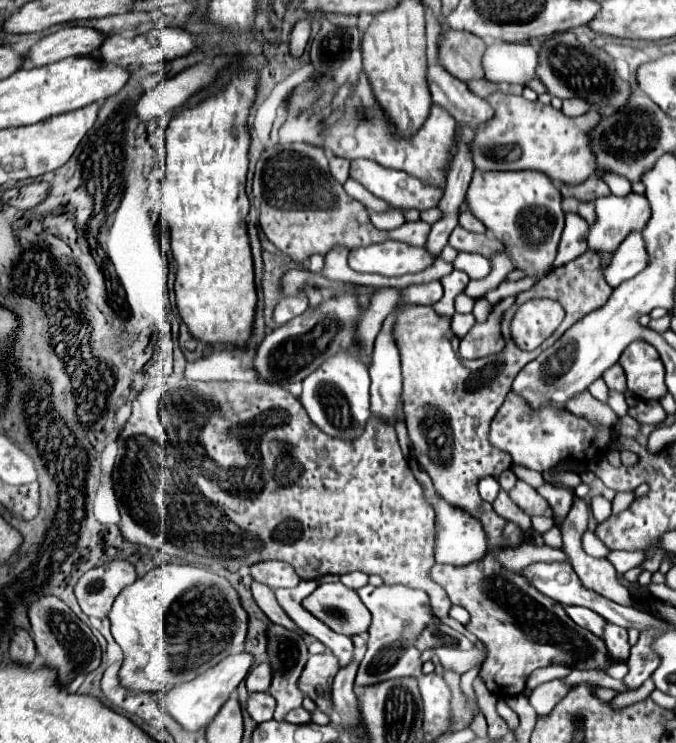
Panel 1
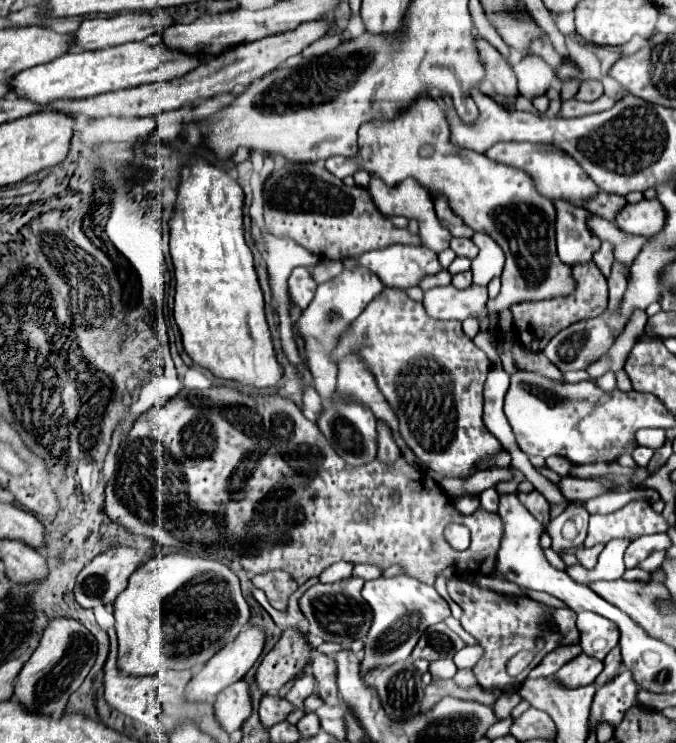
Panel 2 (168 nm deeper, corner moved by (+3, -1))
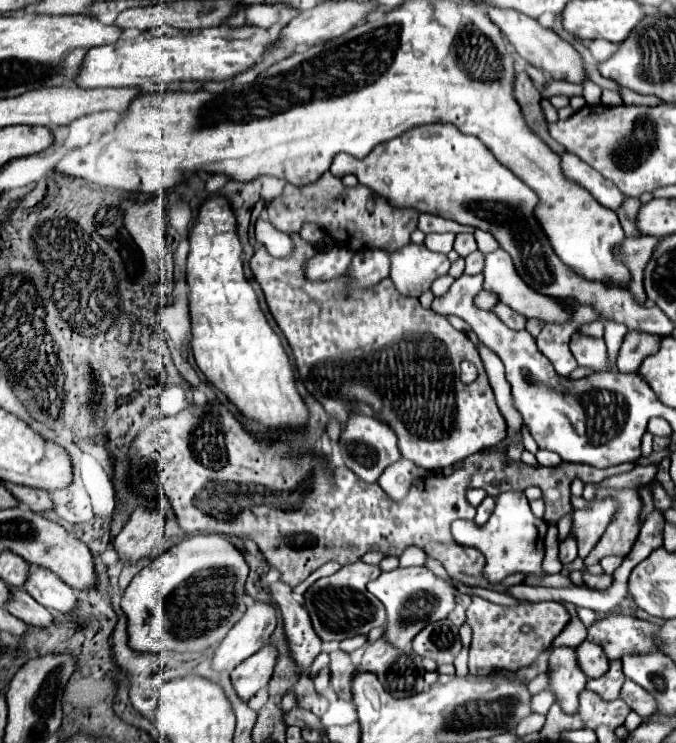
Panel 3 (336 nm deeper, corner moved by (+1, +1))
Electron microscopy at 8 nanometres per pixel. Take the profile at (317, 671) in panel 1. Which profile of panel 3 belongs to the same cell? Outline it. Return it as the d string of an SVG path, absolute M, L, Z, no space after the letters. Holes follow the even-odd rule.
M334 650L330 652L330 682L332 688L336 692L338 698L342 700L350 700L350 682L352 682L352 674L356 672L356 666L352 664L350 656L342 650Z

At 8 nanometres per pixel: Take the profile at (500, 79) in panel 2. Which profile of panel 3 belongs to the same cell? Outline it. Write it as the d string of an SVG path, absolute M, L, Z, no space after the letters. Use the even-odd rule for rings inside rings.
M520 72L516 74L514 78L514 96L516 96L516 102L520 104L522 108L522 116L528 124L528 128L548 146L552 148L554 152L562 152L564 148L560 144L556 144L548 130L546 130L546 120L544 120L544 114L542 114L542 108L540 108L540 92L538 88L530 82L528 74Z

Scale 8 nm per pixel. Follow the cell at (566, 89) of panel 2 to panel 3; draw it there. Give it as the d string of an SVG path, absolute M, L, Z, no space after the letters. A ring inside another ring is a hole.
M584 80L582 82L582 92L584 92L584 100L588 102L588 104L600 104L600 94L602 94L602 88L600 86L596 86L594 82L590 82L590 80Z

